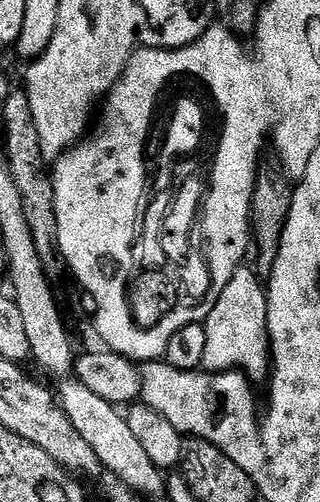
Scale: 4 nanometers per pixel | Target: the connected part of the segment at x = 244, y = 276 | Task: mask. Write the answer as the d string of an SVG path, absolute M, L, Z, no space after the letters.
M242 266L220 289L220 297L203 321L206 330L206 354L203 367L209 372L238 371L251 373L252 363L269 355L270 352L270 304L266 299L266 284L256 277L256 272L249 266Z

